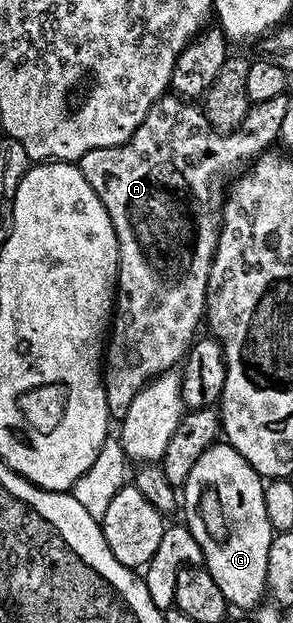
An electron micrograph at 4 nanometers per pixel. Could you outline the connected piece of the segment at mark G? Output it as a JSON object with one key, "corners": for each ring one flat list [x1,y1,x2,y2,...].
{"corners":[[216,441,201,457,193,469,189,469,189,477,181,488,181,515,185,518,185,526,197,541,203,554,202,566,217,581,221,593,225,593,228,604,235,607,255,607,259,598,264,598,267,590,267,566,269,565,269,549,273,532,269,513,265,513,264,480,255,472,253,465,237,453,226,441]]}

